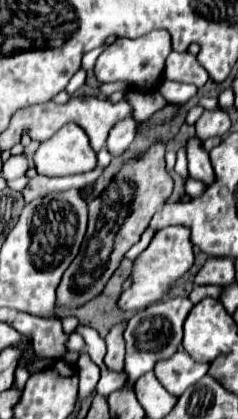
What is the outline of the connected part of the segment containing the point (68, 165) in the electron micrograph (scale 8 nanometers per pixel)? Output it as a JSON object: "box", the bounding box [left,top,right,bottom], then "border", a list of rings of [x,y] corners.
{"box":[34,123,96,177],"border":[[[68,123],[38,147],[34,165],[40,175],[48,177],[76,175],[96,167],[96,153],[88,143],[86,131],[76,123]]]}

